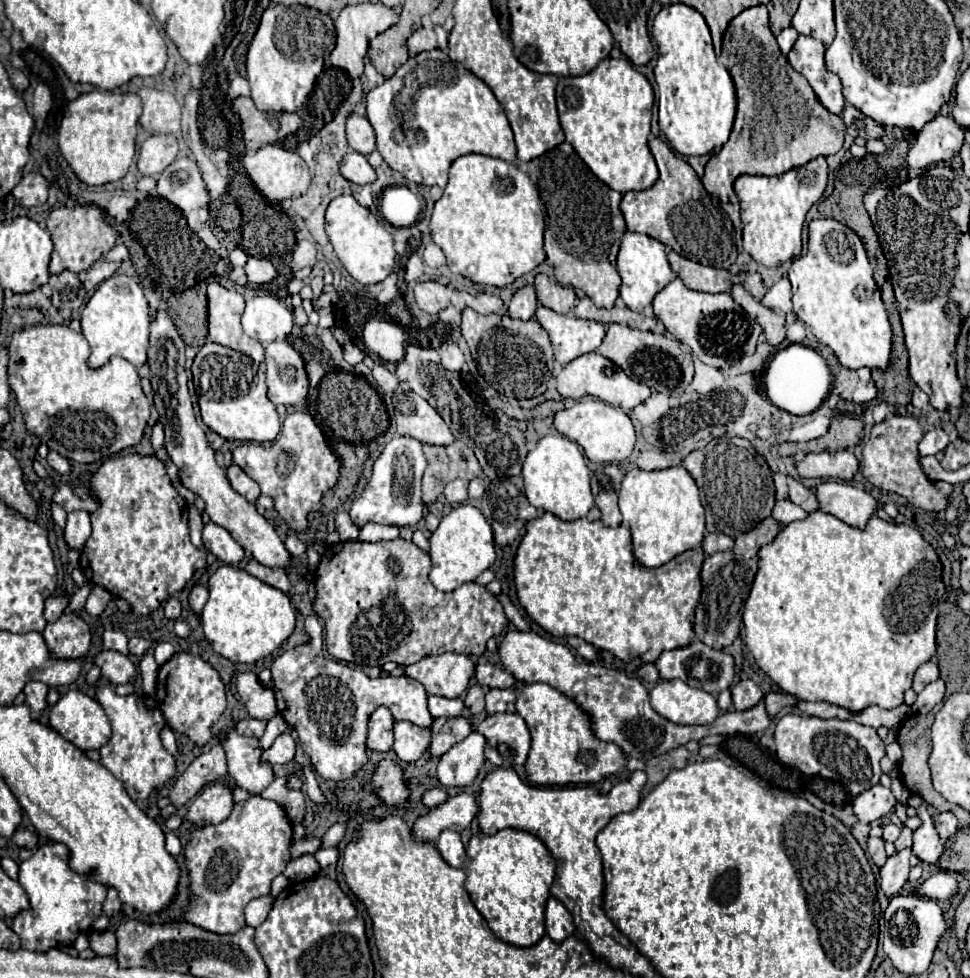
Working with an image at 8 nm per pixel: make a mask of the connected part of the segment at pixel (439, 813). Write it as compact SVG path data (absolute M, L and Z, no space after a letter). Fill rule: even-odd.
M460 793L450 797L444 805L432 809L428 815L418 817L414 825L414 837L418 841L436 843L444 829L464 831L470 827L472 819L478 815L478 799L470 793Z

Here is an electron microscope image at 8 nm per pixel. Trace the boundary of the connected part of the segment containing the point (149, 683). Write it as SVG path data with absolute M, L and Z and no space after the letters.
M148 651L146 655L142 655L138 667L140 667L140 675L142 675L144 693L146 693L148 697L154 697L154 693L156 693L156 671L158 671L158 665L156 665L156 661L154 661L152 651Z

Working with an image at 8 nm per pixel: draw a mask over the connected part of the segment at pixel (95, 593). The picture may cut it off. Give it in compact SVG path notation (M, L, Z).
M94 585L92 593L90 593L88 601L86 601L86 613L88 613L90 617L98 617L98 615L106 609L106 605L110 603L110 599L112 599L112 595L110 595L104 587Z

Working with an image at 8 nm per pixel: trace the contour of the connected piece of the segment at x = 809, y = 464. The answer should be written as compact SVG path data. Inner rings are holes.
M850 451L808 453L796 461L796 469L802 479L820 477L820 479L850 481L858 471L858 459Z

